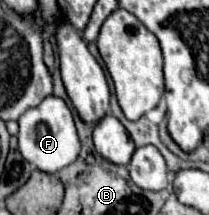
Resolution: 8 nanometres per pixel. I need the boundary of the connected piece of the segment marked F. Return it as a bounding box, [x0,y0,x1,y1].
[17,95,81,173]

